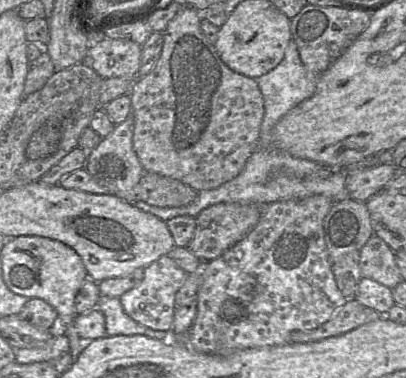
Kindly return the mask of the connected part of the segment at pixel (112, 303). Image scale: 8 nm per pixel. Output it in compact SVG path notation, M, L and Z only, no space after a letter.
M100 296L97 308L105 316L106 335L144 335L169 340L170 331L154 330L133 320L123 309L120 298Z

